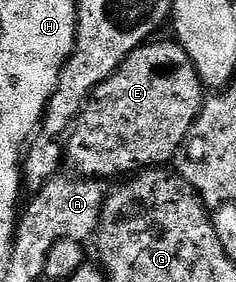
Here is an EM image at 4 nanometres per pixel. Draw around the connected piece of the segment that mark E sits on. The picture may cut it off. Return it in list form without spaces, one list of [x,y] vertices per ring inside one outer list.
[[[167,38],[162,40],[159,44],[155,42],[147,42],[127,56],[126,61],[112,73],[110,77],[97,88],[86,105],[82,107],[82,113],[77,116],[74,123],[64,140],[64,164],[75,177],[85,178],[88,180],[97,180],[99,182],[107,182],[113,178],[117,172],[126,172],[125,174],[134,174],[139,170],[150,170],[155,166],[166,166],[166,163],[173,161],[177,157],[178,149],[182,147],[183,142],[186,140],[186,135],[192,130],[192,126],[196,122],[196,118],[202,112],[202,105],[204,103],[204,89],[202,87],[202,80],[196,74],[196,70],[192,66],[188,54],[181,46],[173,39]]]

